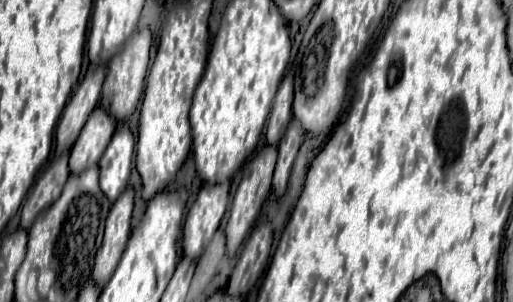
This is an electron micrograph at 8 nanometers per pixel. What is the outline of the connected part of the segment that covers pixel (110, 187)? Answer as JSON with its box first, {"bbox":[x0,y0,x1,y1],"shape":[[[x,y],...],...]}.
{"bbox":[99,123,133,203],"shape":[[[119,123],[111,137],[111,143],[107,145],[99,161],[101,169],[99,185],[111,203],[127,187],[131,173],[131,159],[133,159],[133,133],[125,123]]]}

